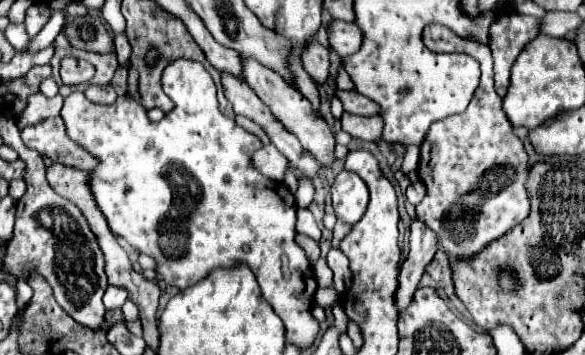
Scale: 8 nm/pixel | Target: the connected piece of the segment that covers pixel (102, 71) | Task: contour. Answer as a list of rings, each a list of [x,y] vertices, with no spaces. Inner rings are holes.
[[[74,51],[76,57],[88,59],[94,67],[96,67],[96,75],[94,75],[94,85],[108,85],[118,69],[118,61],[116,61],[116,53],[110,51],[106,55],[98,55],[98,53],[86,53],[86,51]]]

